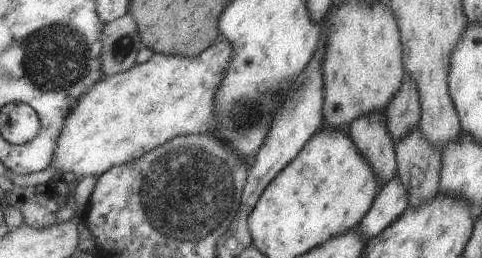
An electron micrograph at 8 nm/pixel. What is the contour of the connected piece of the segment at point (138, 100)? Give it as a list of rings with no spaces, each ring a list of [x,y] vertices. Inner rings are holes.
[[[217,39],[210,47],[201,51],[194,57],[173,56],[168,54],[153,54],[146,62],[134,64],[130,69],[117,73],[111,76],[104,76],[98,83],[95,83],[91,88],[76,102],[76,105],[70,110],[66,116],[65,123],[62,124],[61,135],[57,139],[57,146],[53,155],[55,165],[51,161],[51,167],[55,169],[54,178],[62,178],[63,173],[71,171],[78,178],[82,176],[94,175],[98,177],[111,167],[132,161],[134,158],[139,158],[143,153],[150,151],[152,148],[162,145],[165,141],[178,135],[185,136],[190,134],[208,134],[215,129],[216,118],[213,116],[214,98],[218,86],[221,84],[222,78],[225,76],[225,71],[229,65],[230,58],[233,56],[233,49],[227,39]]]

